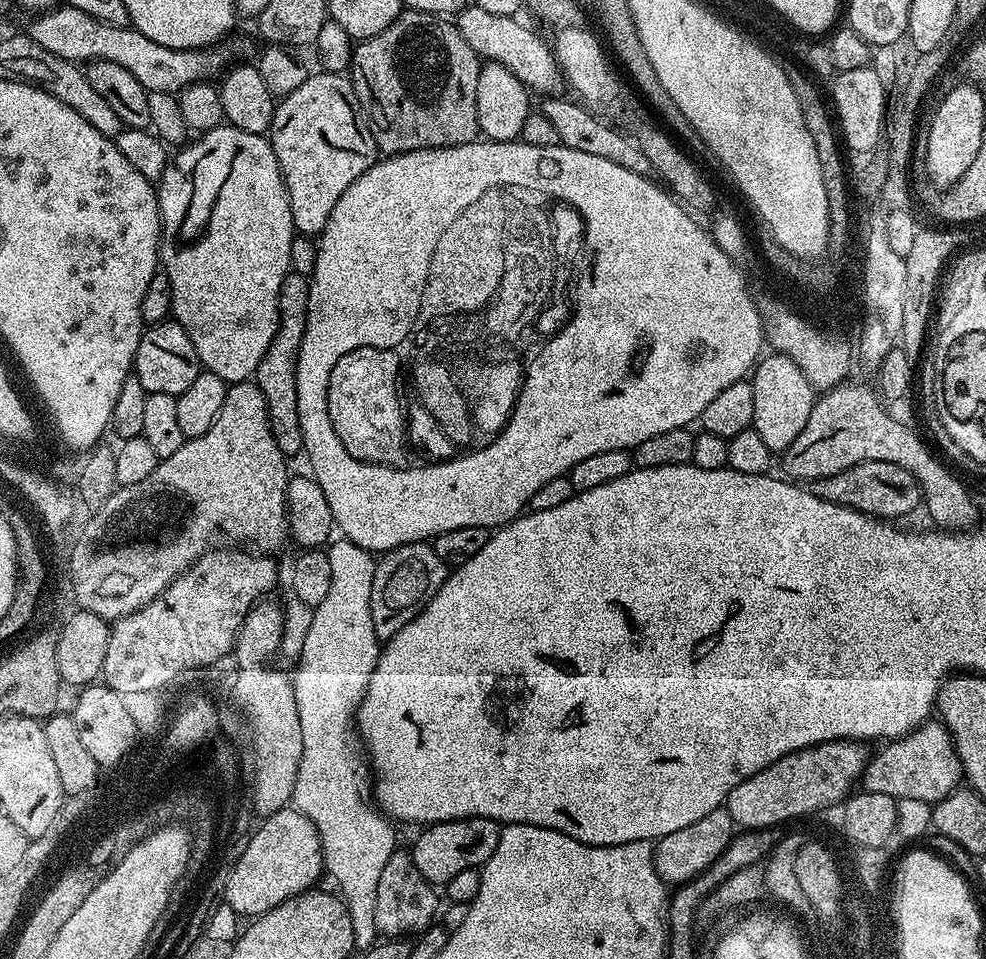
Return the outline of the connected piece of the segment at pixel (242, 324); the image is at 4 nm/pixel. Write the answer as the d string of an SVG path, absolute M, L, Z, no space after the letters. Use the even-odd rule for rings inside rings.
M221 126L195 139L169 159L158 181L160 264L170 278L172 316L194 342L201 365L228 385L237 384L255 377L278 330L280 291L292 266L290 246L294 229L290 202L267 135Z

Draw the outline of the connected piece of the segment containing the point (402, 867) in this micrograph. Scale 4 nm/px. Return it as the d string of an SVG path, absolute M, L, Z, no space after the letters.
M397 850L386 862L382 878L378 878L376 905L372 908L372 922L377 933L384 938L408 938L425 928L433 927L438 916L437 889L414 864L411 851Z

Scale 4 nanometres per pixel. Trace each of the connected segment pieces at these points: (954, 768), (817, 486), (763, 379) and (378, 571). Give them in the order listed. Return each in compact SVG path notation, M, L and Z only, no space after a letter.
M940 722L922 724L903 740L888 742L880 753L873 755L864 768L863 791L895 796L902 799L921 799L930 805L946 798L961 783L960 759L948 729Z
M862 462L850 466L850 470L842 470L842 474L827 476L821 480L813 480L810 491L826 502L841 504L864 512L867 516L879 516L885 522L899 521L899 516L908 516L922 504L920 483L910 474L910 470L902 470L894 462Z
M765 355L750 376L754 390L754 418L751 427L761 436L762 442L770 446L772 453L783 454L790 442L794 442L794 438L802 434L802 426L806 426L806 418L810 418L810 410L816 404L818 396L806 374L798 370L790 357L771 355Z
M431 543L403 544L383 553L376 561L374 586L370 586L370 614L374 618L376 637L387 642L406 626L438 594L450 568L434 554Z

